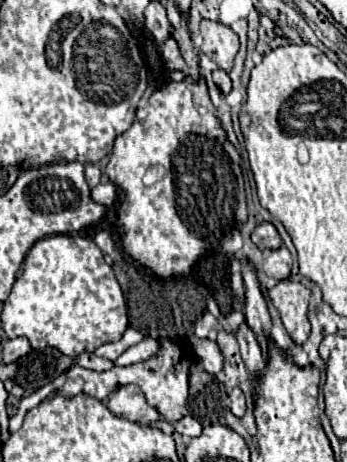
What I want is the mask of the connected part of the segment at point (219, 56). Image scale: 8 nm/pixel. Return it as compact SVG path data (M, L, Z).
M202 19L200 35L200 53L208 55L220 69L230 71L234 65L234 57L238 53L238 35L230 27L210 19Z

